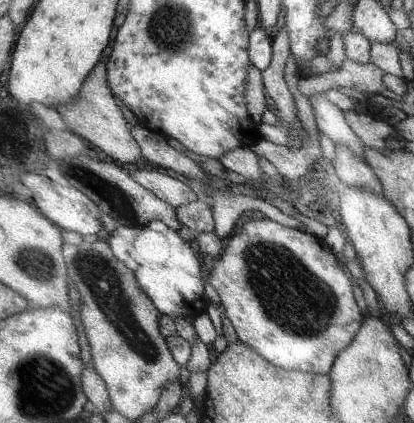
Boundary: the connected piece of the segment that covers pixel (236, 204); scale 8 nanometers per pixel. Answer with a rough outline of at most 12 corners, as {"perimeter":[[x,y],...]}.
{"perimeter":[[227,188],[212,196],[214,233],[227,239],[245,211],[261,211],[283,225],[299,219],[263,199],[235,195]]}

